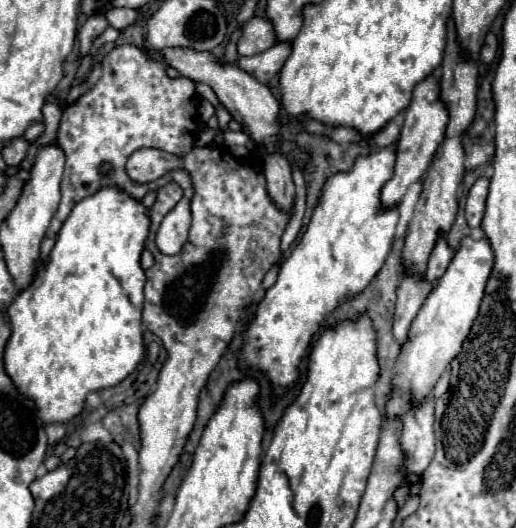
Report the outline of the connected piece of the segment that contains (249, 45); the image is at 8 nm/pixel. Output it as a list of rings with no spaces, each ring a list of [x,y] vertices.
[[[252,18],[242,28],[242,36],[238,40],[238,54],[240,56],[254,56],[260,54],[276,44],[272,24],[266,18]]]

